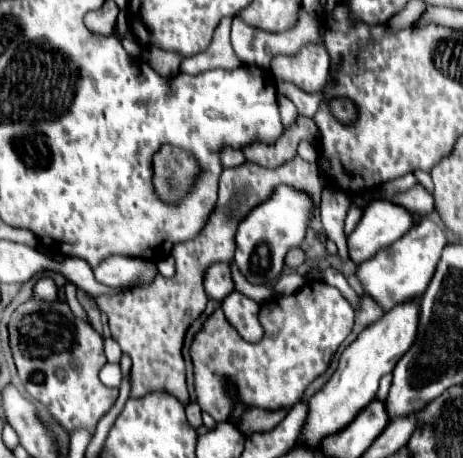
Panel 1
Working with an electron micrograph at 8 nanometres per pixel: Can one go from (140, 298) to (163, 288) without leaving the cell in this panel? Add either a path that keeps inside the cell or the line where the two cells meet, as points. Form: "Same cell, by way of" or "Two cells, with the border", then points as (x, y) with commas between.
Same cell, by way of (150, 291)

